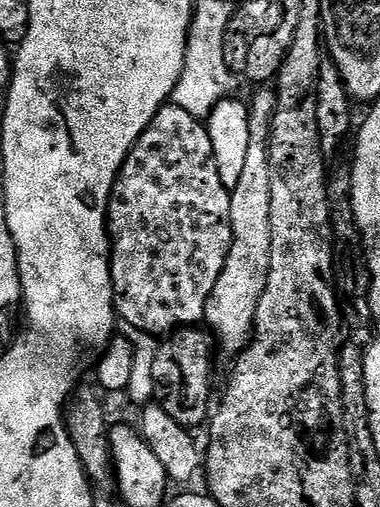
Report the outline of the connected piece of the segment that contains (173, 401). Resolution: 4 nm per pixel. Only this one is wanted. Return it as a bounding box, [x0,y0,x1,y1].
[153,326,213,429]

